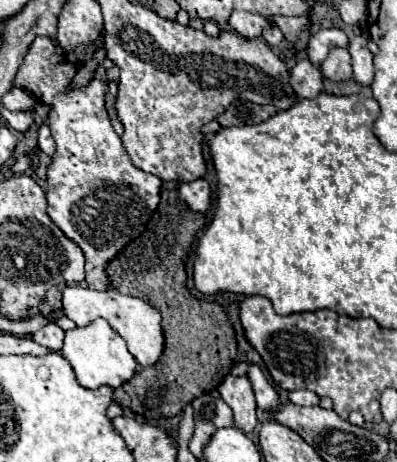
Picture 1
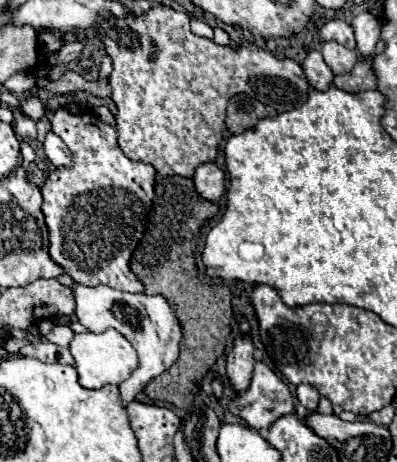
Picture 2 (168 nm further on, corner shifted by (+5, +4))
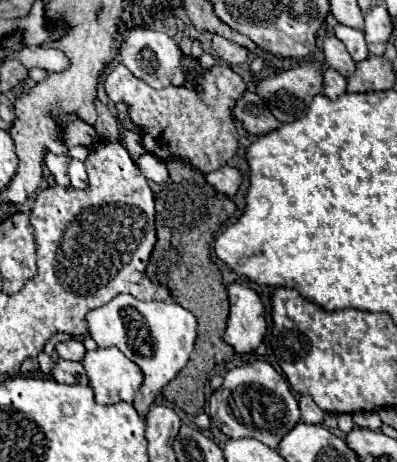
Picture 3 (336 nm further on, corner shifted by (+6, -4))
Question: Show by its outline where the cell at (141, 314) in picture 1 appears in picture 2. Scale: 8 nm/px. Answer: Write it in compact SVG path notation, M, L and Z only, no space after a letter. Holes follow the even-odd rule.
M77 286L75 302L77 302L75 316L89 332L105 332L107 328L115 328L137 350L143 372L133 372L133 376L119 386L125 406L135 400L135 396L143 390L143 386L149 380L163 374L179 358L179 344L183 336L181 322L175 314L175 308L163 296L131 294L131 292L121 292L109 286L97 286L97 288Z

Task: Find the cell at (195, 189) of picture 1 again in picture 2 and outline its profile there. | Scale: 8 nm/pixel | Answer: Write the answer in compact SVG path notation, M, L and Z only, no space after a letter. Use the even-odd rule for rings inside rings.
M215 162L201 164L195 170L193 180L195 180L197 192L211 202L217 202L225 192L225 172Z

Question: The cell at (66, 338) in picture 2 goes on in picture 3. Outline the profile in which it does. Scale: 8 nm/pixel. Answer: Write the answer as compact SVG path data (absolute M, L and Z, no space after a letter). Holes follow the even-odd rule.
M72 338L72 340L66 340L66 342L58 342L56 344L56 352L64 360L76 360L76 362L80 362L82 356L84 356L84 352L86 352L86 348L82 346L80 340Z

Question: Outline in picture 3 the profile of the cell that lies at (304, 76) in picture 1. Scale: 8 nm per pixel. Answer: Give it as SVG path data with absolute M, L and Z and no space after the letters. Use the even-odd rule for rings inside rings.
M326 68L326 70L322 72L322 76L324 76L324 90L322 90L322 94L324 94L326 98L336 100L340 94L346 92L346 78L342 78L336 70Z

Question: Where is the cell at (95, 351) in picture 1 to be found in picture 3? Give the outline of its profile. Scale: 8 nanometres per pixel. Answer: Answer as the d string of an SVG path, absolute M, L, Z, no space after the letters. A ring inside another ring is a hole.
M98 348L86 352L82 366L98 404L132 402L144 380L142 370L118 348Z

